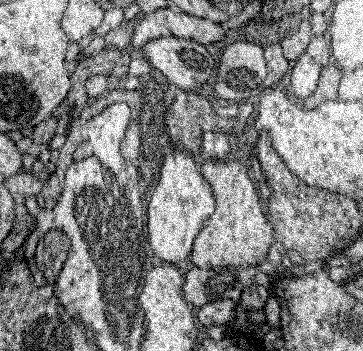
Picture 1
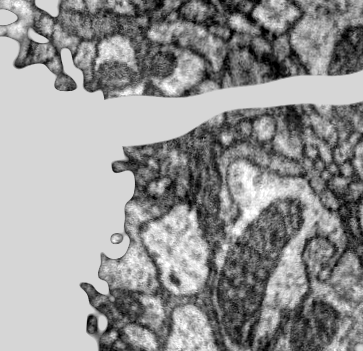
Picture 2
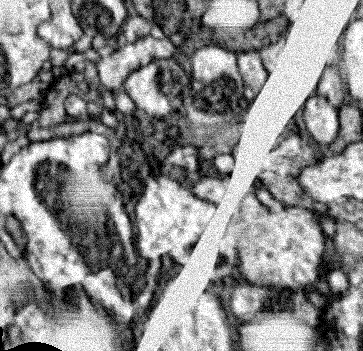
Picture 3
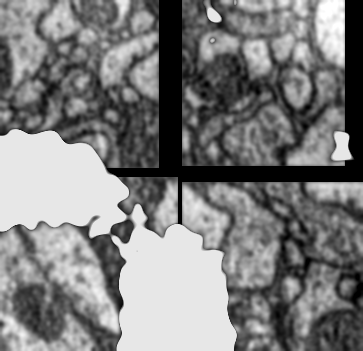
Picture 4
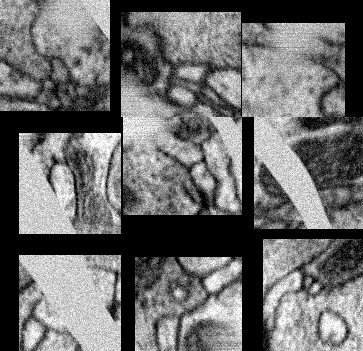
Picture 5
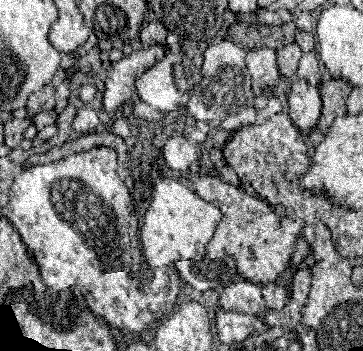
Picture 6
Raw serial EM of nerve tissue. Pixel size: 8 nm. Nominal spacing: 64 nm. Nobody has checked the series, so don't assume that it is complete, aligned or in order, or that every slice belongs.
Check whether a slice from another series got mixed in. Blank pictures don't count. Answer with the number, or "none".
5

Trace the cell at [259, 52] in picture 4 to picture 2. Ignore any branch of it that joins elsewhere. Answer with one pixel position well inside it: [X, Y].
[85, 51]

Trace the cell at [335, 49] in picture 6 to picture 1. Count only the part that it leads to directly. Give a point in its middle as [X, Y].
[360, 35]

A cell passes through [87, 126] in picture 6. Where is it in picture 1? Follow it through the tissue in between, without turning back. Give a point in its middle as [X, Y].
[96, 86]

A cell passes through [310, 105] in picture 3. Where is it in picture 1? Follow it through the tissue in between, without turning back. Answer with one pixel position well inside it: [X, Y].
[305, 75]

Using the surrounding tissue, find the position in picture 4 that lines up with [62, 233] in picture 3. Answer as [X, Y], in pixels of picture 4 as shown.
[83, 241]

